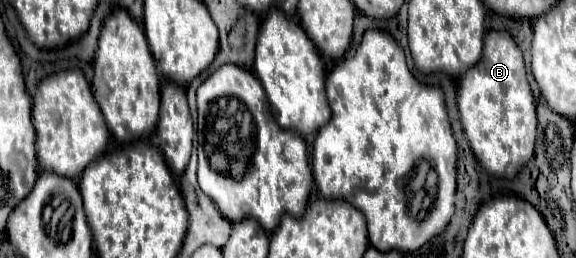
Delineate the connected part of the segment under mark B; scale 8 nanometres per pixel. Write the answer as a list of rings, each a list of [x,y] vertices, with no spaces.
[[[496,30],[488,32],[488,34],[484,36],[484,52],[486,52],[486,54],[482,54],[482,60],[480,60],[474,68],[468,68],[468,70],[464,72],[464,76],[462,76],[462,80],[460,80],[460,86],[458,86],[458,112],[460,112],[460,120],[462,120],[464,134],[466,134],[468,142],[470,142],[470,148],[472,148],[474,156],[476,156],[476,160],[480,162],[480,166],[482,166],[488,174],[492,174],[492,176],[496,176],[496,178],[510,178],[510,180],[512,180],[512,178],[518,176],[518,172],[524,168],[524,164],[534,156],[534,142],[536,142],[536,102],[534,102],[534,96],[532,96],[530,86],[528,86],[528,80],[526,80],[526,70],[524,70],[522,52],[520,52],[520,48],[516,46],[516,42],[512,40],[512,36],[510,36],[508,32],[496,32]]]

